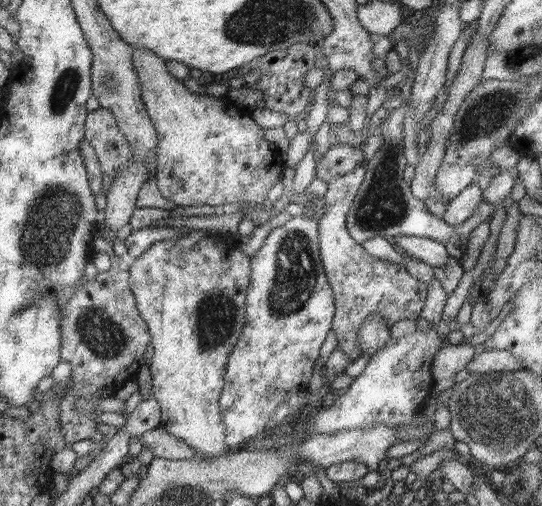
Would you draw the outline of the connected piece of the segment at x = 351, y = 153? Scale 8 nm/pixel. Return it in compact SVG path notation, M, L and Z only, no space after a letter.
M336 144L318 158L314 174L316 174L316 179L328 183L332 178L350 174L352 170L361 165L361 161L364 161L361 147Z

